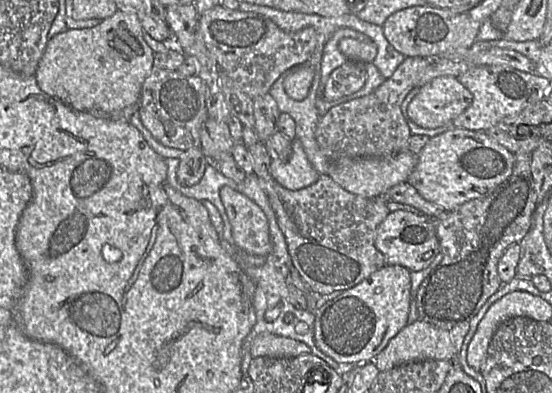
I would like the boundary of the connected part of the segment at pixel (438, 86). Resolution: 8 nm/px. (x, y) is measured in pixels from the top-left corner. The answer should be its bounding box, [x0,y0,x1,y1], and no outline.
[407,75,472,128]

